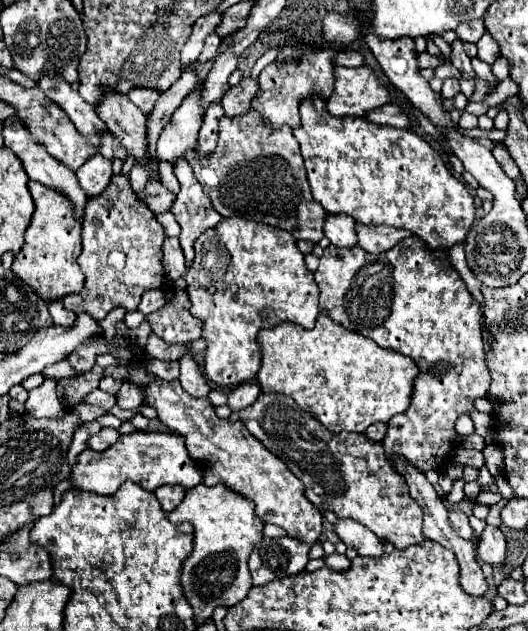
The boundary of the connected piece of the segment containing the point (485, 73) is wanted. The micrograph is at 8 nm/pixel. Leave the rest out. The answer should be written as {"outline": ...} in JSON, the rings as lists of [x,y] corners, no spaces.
{"outline":[[[472,58],[472,68],[474,68],[474,72],[476,72],[480,78],[488,80],[492,86],[496,86],[496,84],[498,84],[496,76],[492,74],[492,68],[490,68],[486,62],[482,62],[482,60],[478,60],[478,58]]]}

